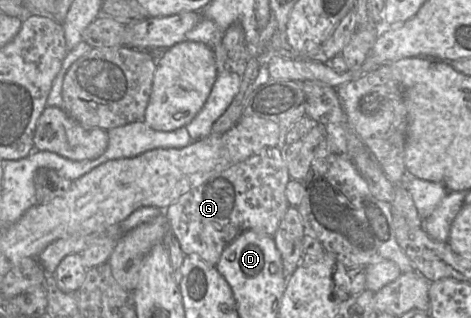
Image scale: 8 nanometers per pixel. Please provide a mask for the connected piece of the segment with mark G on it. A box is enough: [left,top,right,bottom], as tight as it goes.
[164,147,291,266]

